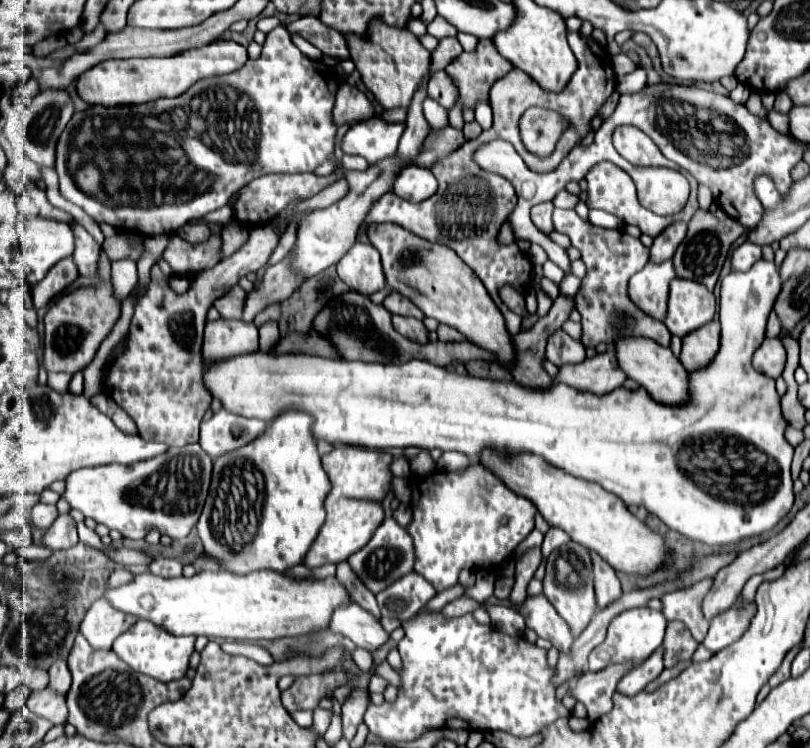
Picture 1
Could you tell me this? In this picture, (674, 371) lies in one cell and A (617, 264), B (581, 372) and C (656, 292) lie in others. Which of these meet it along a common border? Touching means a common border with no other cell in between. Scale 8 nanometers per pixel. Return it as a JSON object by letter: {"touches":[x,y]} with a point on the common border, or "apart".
{"A":{"touches":[640,336]},"B":{"touches":[617,362]},"C":"apart"}

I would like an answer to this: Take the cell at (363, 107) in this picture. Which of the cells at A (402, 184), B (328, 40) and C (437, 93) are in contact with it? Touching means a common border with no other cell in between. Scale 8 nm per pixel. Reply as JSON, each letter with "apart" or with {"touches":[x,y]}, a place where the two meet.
{"A":"apart","B":"apart","C":"apart"}

